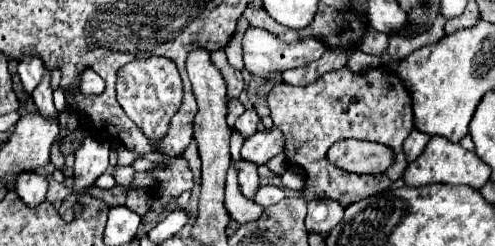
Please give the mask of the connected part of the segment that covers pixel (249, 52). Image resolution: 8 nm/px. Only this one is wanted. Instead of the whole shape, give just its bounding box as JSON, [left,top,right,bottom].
[243,29,325,79]

